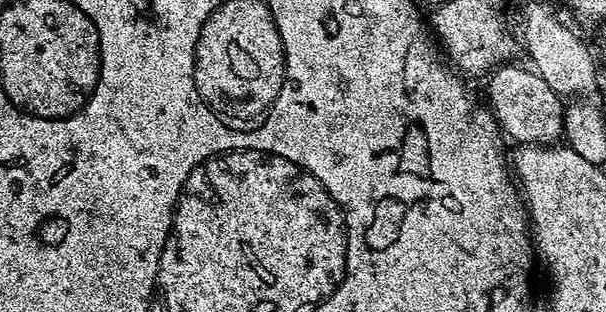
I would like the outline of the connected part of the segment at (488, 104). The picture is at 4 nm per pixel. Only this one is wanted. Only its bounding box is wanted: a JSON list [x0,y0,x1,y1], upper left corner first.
[482,63,564,139]

